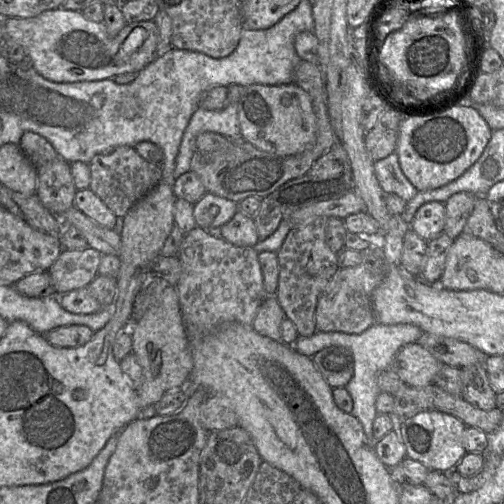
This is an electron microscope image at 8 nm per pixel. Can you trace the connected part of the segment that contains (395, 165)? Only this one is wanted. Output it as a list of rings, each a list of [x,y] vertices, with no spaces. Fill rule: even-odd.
[[[396,152],[375,162],[374,166],[378,182],[385,193],[396,194],[407,202],[417,195],[418,190],[403,173]]]

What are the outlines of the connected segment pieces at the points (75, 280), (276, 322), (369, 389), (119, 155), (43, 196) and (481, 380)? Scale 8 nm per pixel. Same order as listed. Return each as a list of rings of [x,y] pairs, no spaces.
[[[90,246],[84,249],[63,249],[48,270],[57,295],[87,287],[99,274],[102,255]]]
[[[267,296],[260,305],[252,323],[258,334],[274,341],[281,341],[281,323],[285,319],[284,312],[275,296]]]
[[[374,323],[361,334],[316,331],[310,337],[299,336],[293,346],[299,354],[309,358],[312,358],[317,352],[332,346],[343,347],[351,351],[354,371],[351,380],[345,386],[353,402],[353,408],[350,413],[361,422],[367,440],[375,446],[373,422],[378,415],[376,400],[382,392],[378,387],[376,375],[379,371],[392,368],[399,350],[407,344],[416,343],[423,333],[419,327],[412,324],[384,325]]]
[[[120,146],[109,153],[98,154],[89,163],[89,188],[117,216],[125,217],[131,207],[153,189],[162,178],[160,164],[144,159],[133,146]]]
[[[58,157],[37,169],[37,174],[36,194],[49,211],[61,217],[69,208],[75,206],[77,188],[69,162]]]
[[[474,364],[458,368],[462,372],[462,398],[473,407],[489,411],[496,408],[496,392],[492,389],[485,367]]]

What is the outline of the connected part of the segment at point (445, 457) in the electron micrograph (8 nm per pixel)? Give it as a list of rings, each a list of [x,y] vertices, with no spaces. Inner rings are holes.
[[[439,411],[420,412],[398,422],[396,428],[405,445],[407,457],[420,462],[429,470],[443,473],[451,471],[467,453],[463,442],[466,425],[453,415]]]

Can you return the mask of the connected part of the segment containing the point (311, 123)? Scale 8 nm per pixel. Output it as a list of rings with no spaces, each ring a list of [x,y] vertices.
[[[295,83],[242,86],[238,116],[241,136],[268,153],[279,156],[299,154],[316,139],[317,117],[311,98]]]

